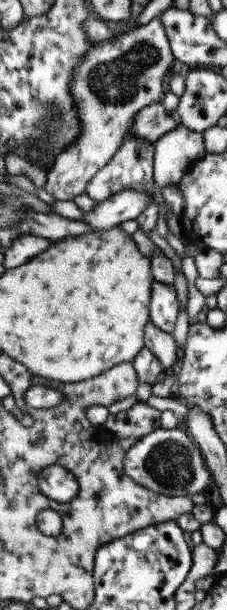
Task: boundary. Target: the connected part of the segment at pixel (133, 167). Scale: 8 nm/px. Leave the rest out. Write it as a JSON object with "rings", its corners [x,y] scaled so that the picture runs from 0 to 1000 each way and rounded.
{"rings":[[[568,223],[533,243],[511,249],[511,256],[480,266],[463,275],[423,285],[410,297],[392,300],[383,321],[392,321],[423,334],[441,334],[458,328],[489,325],[502,318],[551,310],[595,310],[599,313],[648,315],[674,320],[674,330],[696,338],[718,336],[736,348],[736,370],[744,379],[762,380],[784,390],[806,390],[806,370],[797,367],[797,352],[767,349],[749,334],[731,334],[727,323],[714,316],[714,308],[692,305],[678,295],[678,262],[687,243],[678,234],[652,230]]]}

